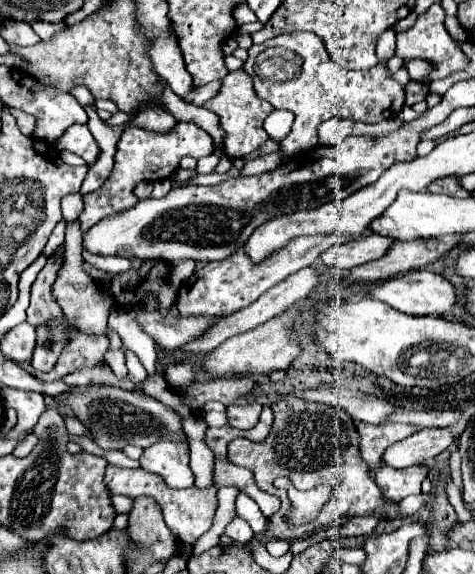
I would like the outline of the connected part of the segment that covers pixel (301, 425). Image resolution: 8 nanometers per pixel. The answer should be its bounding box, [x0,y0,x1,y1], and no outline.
[227,400,401,542]

